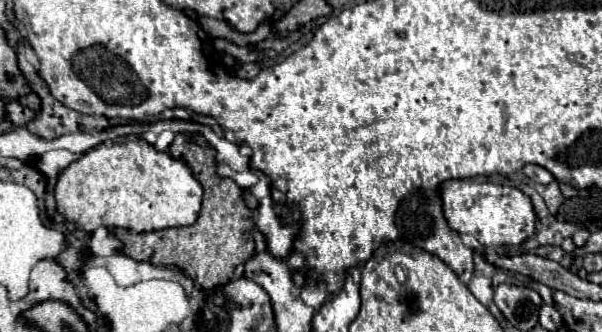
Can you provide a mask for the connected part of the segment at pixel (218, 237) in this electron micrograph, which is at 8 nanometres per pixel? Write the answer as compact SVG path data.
M176 133L174 143L170 145L172 157L184 157L200 185L204 187L204 201L198 221L188 227L174 227L162 231L134 233L122 227L110 229L122 243L122 253L136 261L150 261L152 265L176 265L184 269L202 289L212 289L230 281L230 275L238 265L244 265L254 255L254 235L256 223L252 209L248 209L242 189L228 177L220 177L216 173L216 149L210 145L198 145L194 139L188 139L186 133Z

